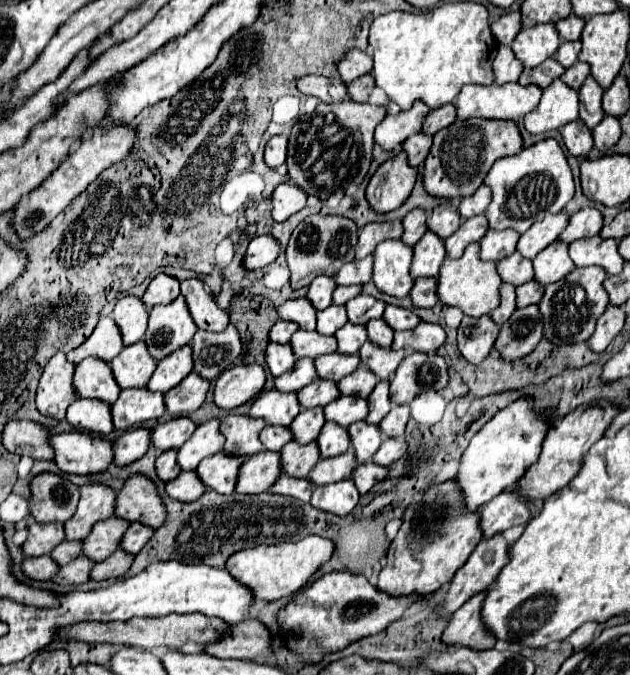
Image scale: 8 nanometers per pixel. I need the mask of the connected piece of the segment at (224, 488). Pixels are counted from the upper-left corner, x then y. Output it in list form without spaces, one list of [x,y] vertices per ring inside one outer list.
[[[216,453],[212,457],[206,457],[198,465],[196,473],[208,489],[218,491],[220,495],[230,495],[230,493],[234,493],[236,477],[238,477],[238,469],[240,469],[242,461],[244,461],[242,457]]]

